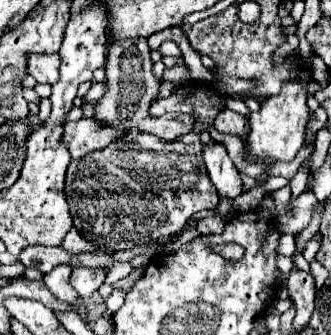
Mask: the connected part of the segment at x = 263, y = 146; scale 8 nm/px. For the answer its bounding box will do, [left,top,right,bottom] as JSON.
[248,56,314,160]

